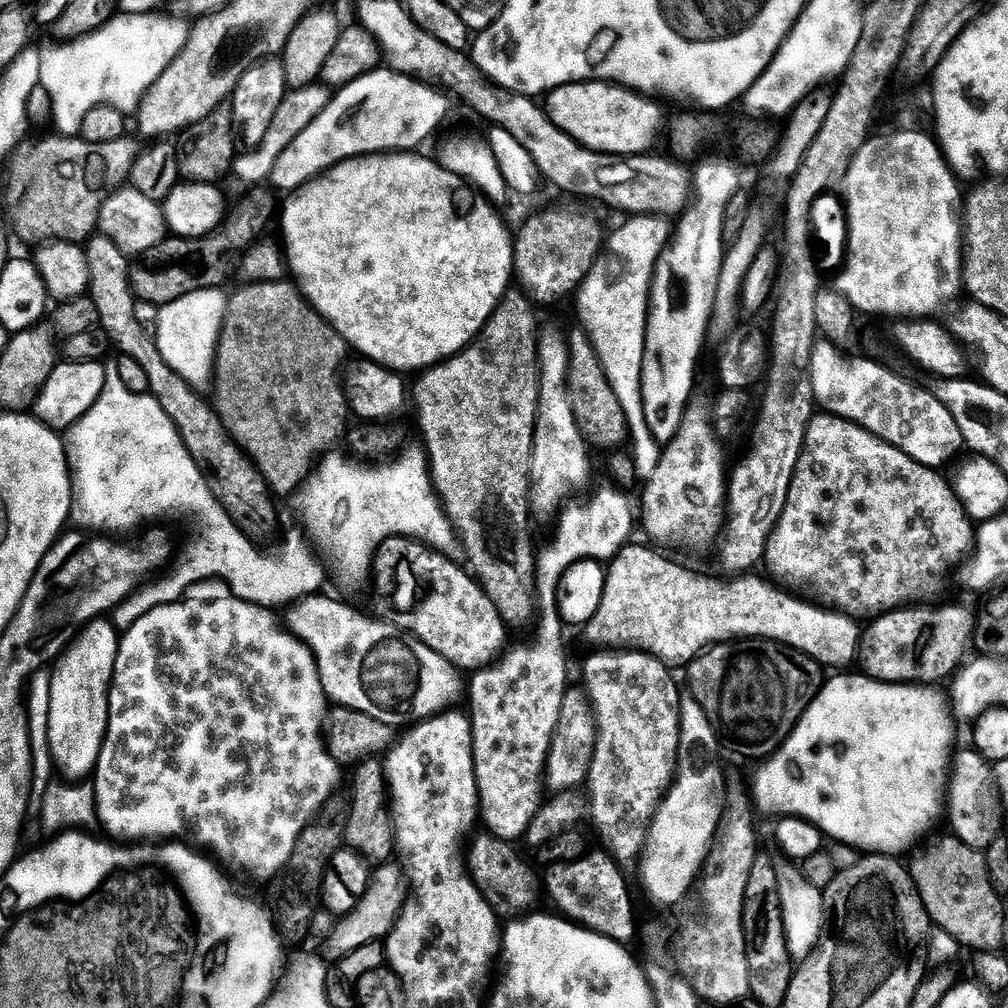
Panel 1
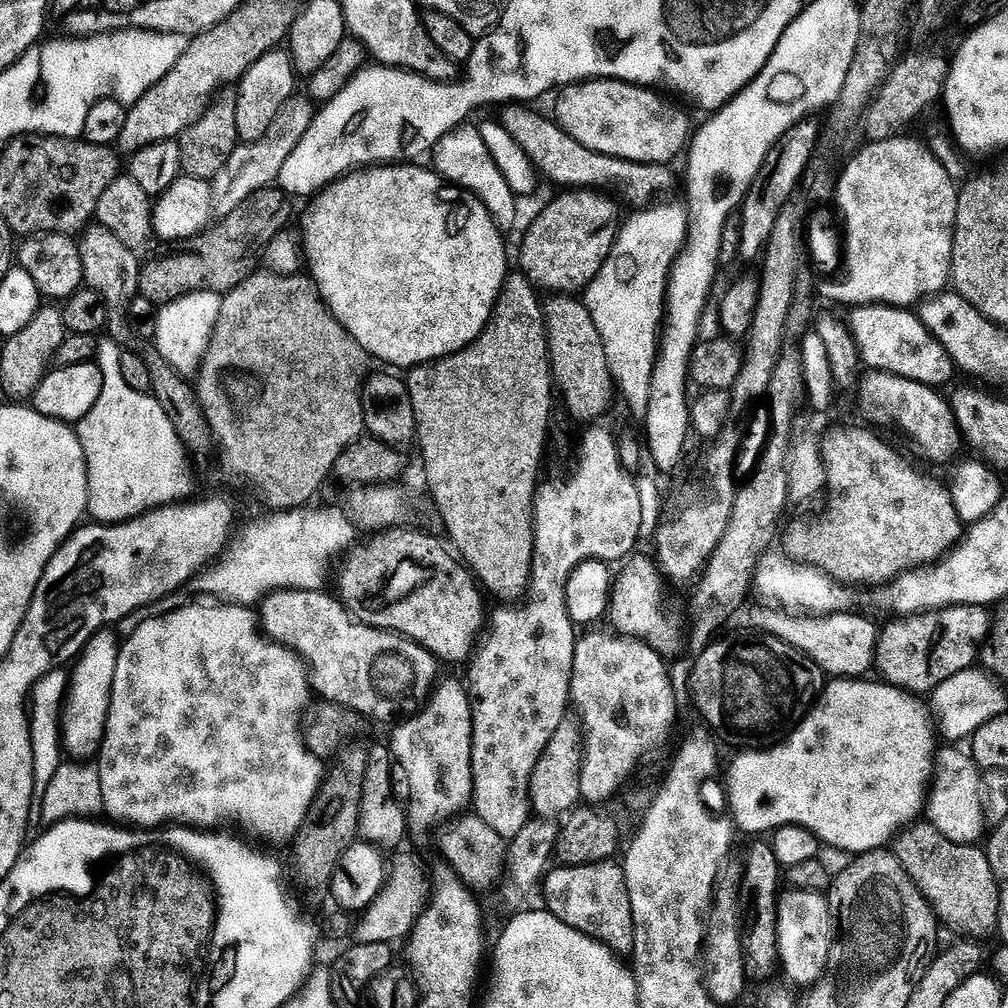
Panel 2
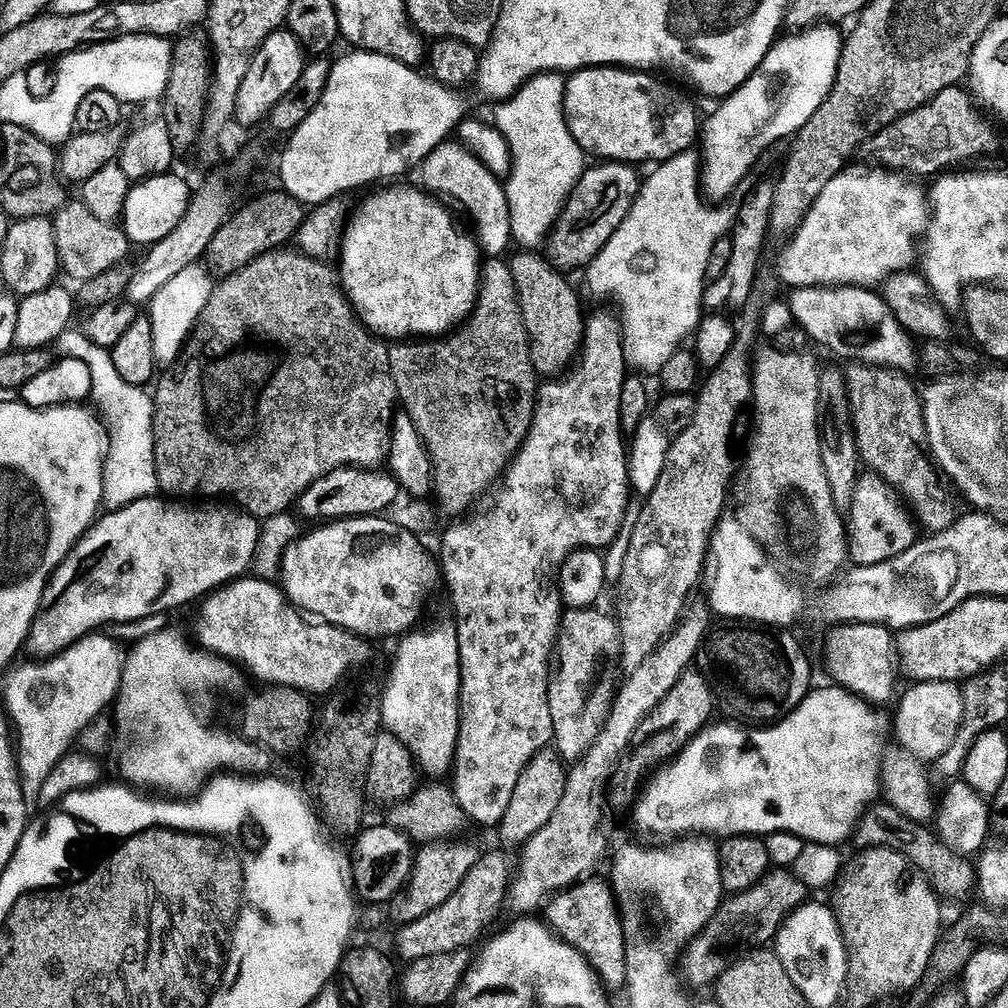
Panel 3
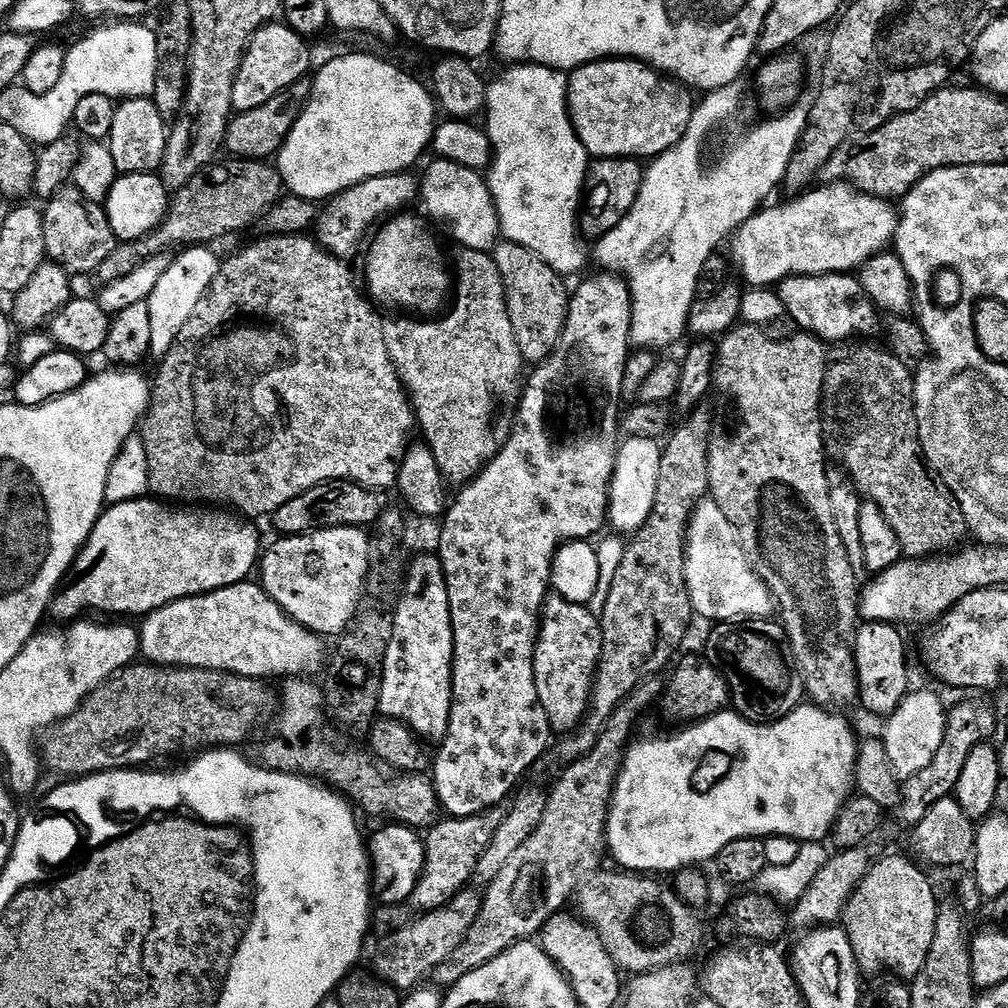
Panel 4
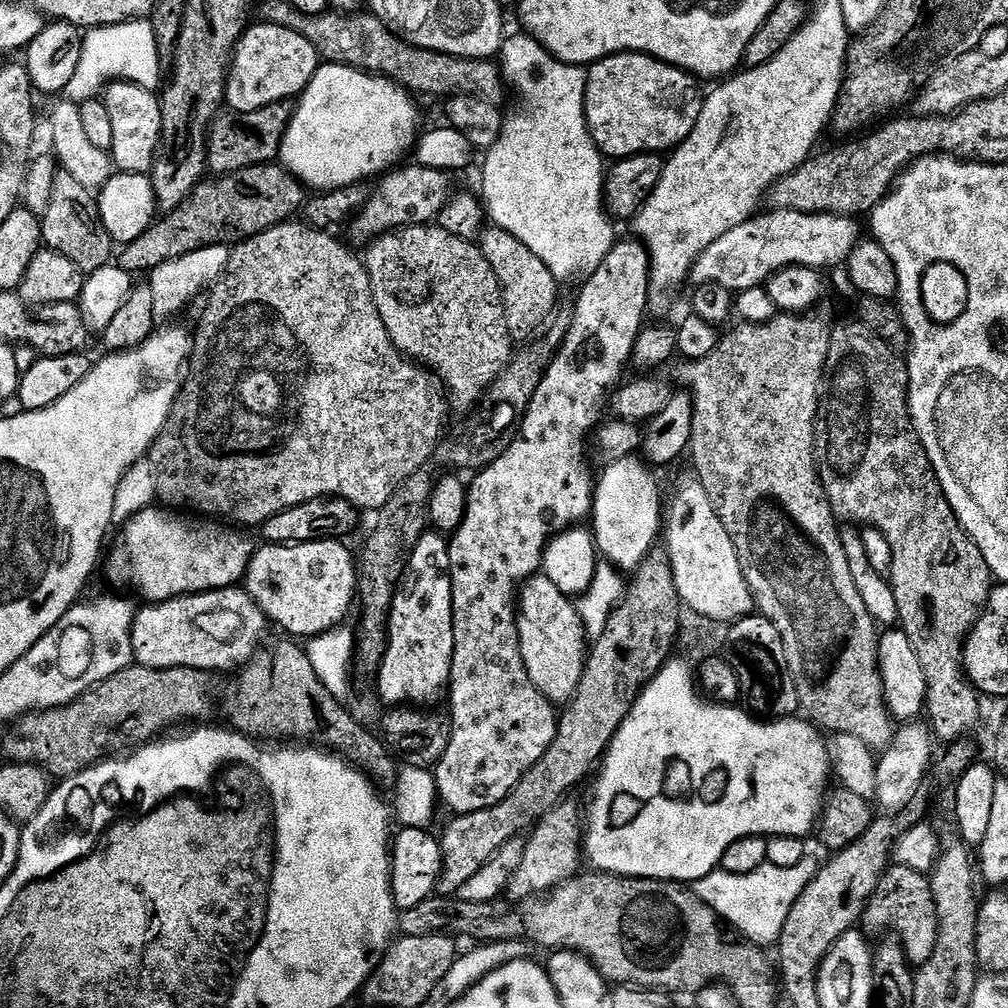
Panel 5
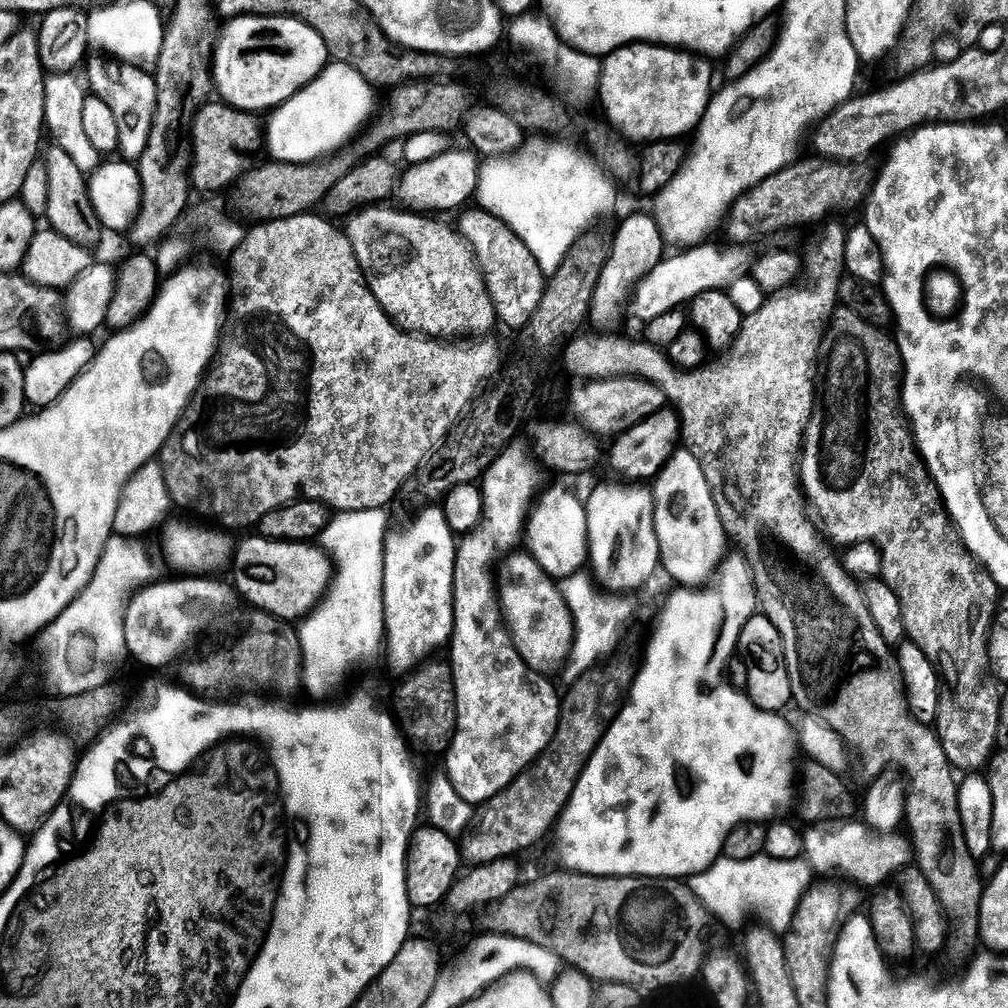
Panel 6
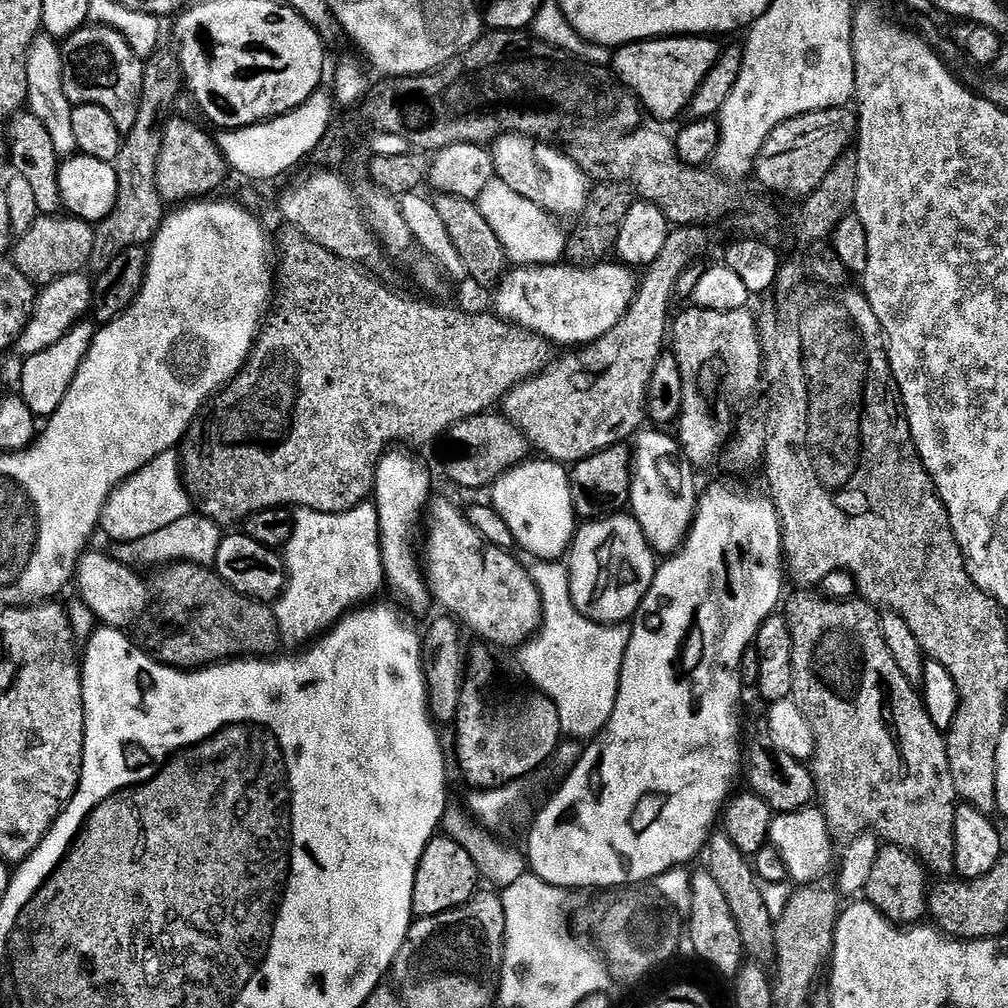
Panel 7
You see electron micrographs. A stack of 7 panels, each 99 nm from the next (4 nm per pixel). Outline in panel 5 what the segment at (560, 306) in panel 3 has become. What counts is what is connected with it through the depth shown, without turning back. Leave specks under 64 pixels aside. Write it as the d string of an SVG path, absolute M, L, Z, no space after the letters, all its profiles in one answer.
M488 226L481 231L478 237L480 249L484 252L486 262L494 270L494 274L500 280L500 296L504 300L504 316L508 319L508 327L512 330L516 328L532 328L535 324L540 324L556 308L556 288L558 281L554 274L514 234L495 226Z

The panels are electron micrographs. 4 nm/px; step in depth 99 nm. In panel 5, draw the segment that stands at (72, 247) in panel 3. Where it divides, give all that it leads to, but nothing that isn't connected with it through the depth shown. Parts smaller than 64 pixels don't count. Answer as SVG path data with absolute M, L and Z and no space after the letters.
M57 171L43 208L40 234L45 245L69 256L85 274L109 263L108 255L111 254L112 248L114 252L114 244L100 217L97 197L88 192L86 186L79 184L75 178L70 178L68 172Z

